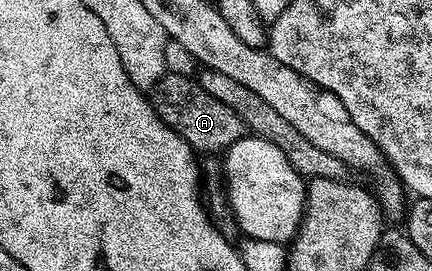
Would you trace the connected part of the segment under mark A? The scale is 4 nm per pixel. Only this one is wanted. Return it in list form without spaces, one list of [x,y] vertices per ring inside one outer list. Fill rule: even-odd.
[[[162,76],[150,89],[149,99],[155,108],[155,113],[165,121],[172,130],[185,142],[194,148],[196,153],[223,154],[233,146],[242,136],[248,135],[249,129],[243,120],[225,102],[217,102],[213,94],[209,94],[199,84],[198,79],[187,76]]]

